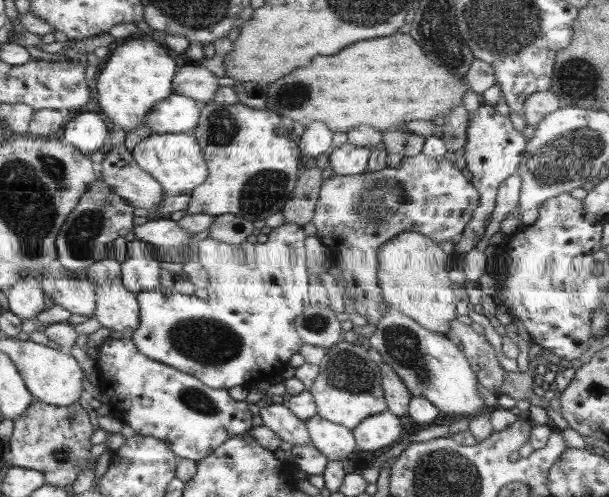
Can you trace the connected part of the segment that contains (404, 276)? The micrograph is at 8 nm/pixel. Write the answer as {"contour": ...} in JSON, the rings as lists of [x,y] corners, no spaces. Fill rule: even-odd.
{"contour":[[[416,231],[399,232],[398,235],[391,236],[391,239],[378,248],[378,285],[384,303],[411,317],[430,332],[446,336],[454,318],[454,302],[450,280],[446,276],[446,262],[449,258],[446,258],[446,254],[436,246],[436,243]]]}

